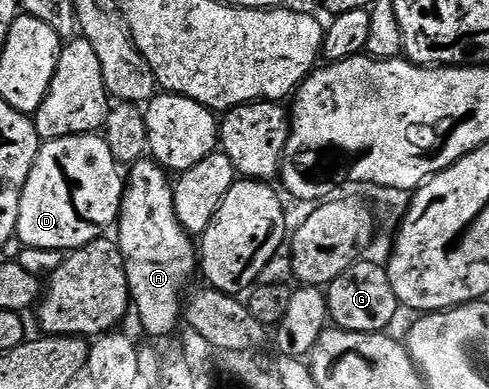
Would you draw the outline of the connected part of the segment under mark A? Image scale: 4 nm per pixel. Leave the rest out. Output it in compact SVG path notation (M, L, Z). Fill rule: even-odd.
M142 158L130 165L116 232L115 240L123 256L134 313L139 313L145 333L166 339L171 336L166 334L178 328L179 320L181 324L183 289L197 274L197 248L194 239L177 220L174 185L166 170L154 159Z

